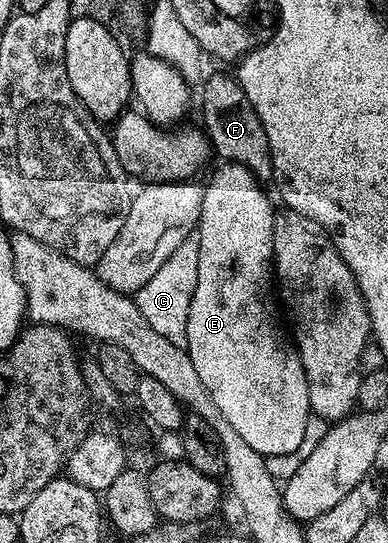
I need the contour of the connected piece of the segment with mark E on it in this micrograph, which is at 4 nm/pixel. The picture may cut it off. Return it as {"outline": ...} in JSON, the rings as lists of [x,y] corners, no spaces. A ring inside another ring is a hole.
{"outline":[[[226,162],[220,163],[218,166],[220,168],[212,174],[211,182],[209,184],[206,183],[203,191],[203,205],[201,206],[199,227],[197,229],[197,243],[199,245],[199,253],[197,254],[197,290],[193,290],[193,302],[189,306],[189,326],[187,327],[185,347],[189,358],[193,358],[193,366],[197,366],[197,374],[200,376],[201,382],[205,384],[205,390],[213,398],[217,410],[221,410],[225,422],[229,422],[229,426],[233,426],[233,430],[237,430],[237,434],[241,434],[241,438],[245,438],[245,442],[249,442],[249,446],[253,446],[253,450],[257,450],[257,454],[261,454],[265,458],[291,455],[301,446],[301,440],[305,436],[305,426],[313,416],[313,413],[309,402],[309,382],[305,378],[305,370],[301,366],[299,352],[289,339],[284,325],[283,328],[279,325],[281,312],[277,307],[276,297],[273,295],[273,261],[275,258],[273,222],[275,221],[277,208],[276,205],[271,205],[270,198],[267,197],[266,192],[263,190],[264,185],[247,168],[241,167],[239,164]]]}

